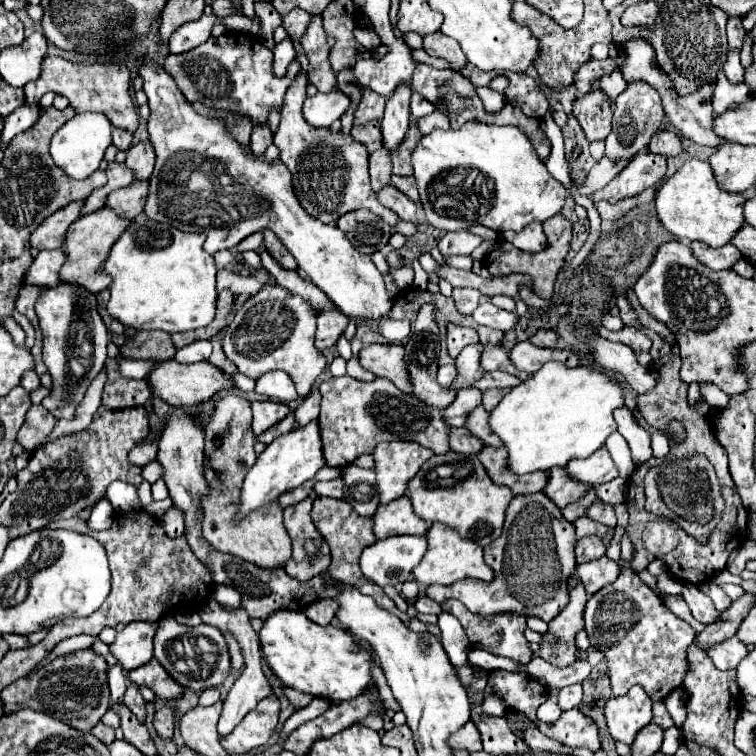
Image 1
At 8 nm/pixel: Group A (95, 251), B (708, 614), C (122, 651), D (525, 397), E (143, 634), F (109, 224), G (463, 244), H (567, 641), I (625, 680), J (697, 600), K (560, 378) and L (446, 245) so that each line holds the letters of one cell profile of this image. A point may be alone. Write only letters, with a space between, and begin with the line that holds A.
A F
B J
C E
D K
G L
H
I

